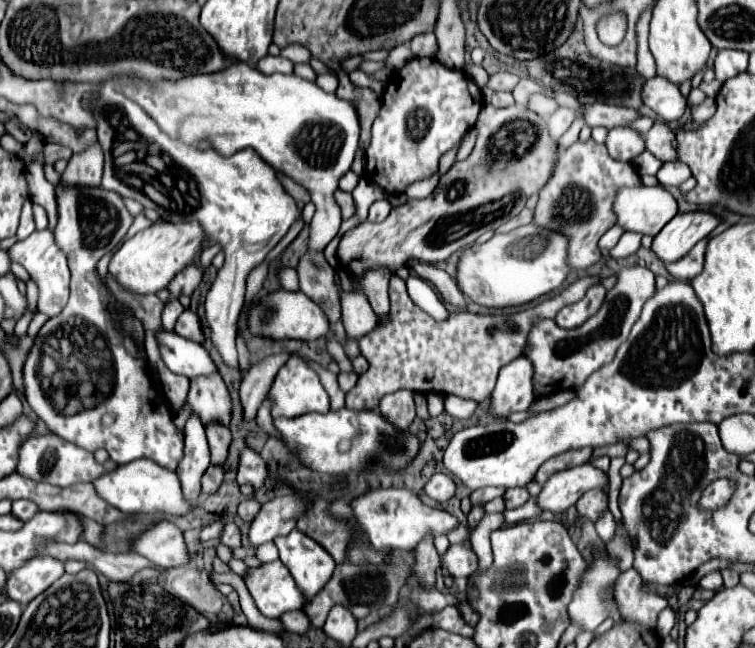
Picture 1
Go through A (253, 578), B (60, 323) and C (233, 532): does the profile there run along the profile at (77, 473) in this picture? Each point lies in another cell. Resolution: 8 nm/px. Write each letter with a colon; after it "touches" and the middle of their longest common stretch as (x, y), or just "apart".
A: apart
B: touches (72, 442)
C: apart

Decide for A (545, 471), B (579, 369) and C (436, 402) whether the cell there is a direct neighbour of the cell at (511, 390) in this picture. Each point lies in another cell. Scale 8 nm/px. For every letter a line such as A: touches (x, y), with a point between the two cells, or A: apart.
A: apart
B: touches (532, 375)
C: apart

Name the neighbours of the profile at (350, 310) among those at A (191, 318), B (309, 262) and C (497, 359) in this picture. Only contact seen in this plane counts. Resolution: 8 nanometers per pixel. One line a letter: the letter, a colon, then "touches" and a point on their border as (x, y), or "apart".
A: apart
B: touches (340, 307)
C: touches (368, 332)

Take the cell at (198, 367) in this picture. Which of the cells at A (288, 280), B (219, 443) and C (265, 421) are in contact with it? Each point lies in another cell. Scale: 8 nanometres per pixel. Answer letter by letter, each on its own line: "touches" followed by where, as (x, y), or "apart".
A: apart
B: apart
C: apart

